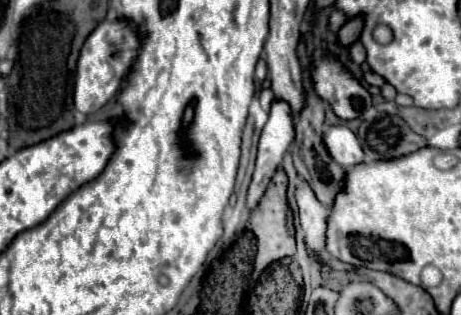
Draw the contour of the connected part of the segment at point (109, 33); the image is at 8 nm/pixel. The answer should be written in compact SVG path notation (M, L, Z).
M123 20L101 22L85 40L77 60L77 78L73 92L75 108L83 114L93 114L101 106L105 106L119 90L121 80L131 68L131 64L137 60L137 50L139 50L139 36L129 28L127 22Z

